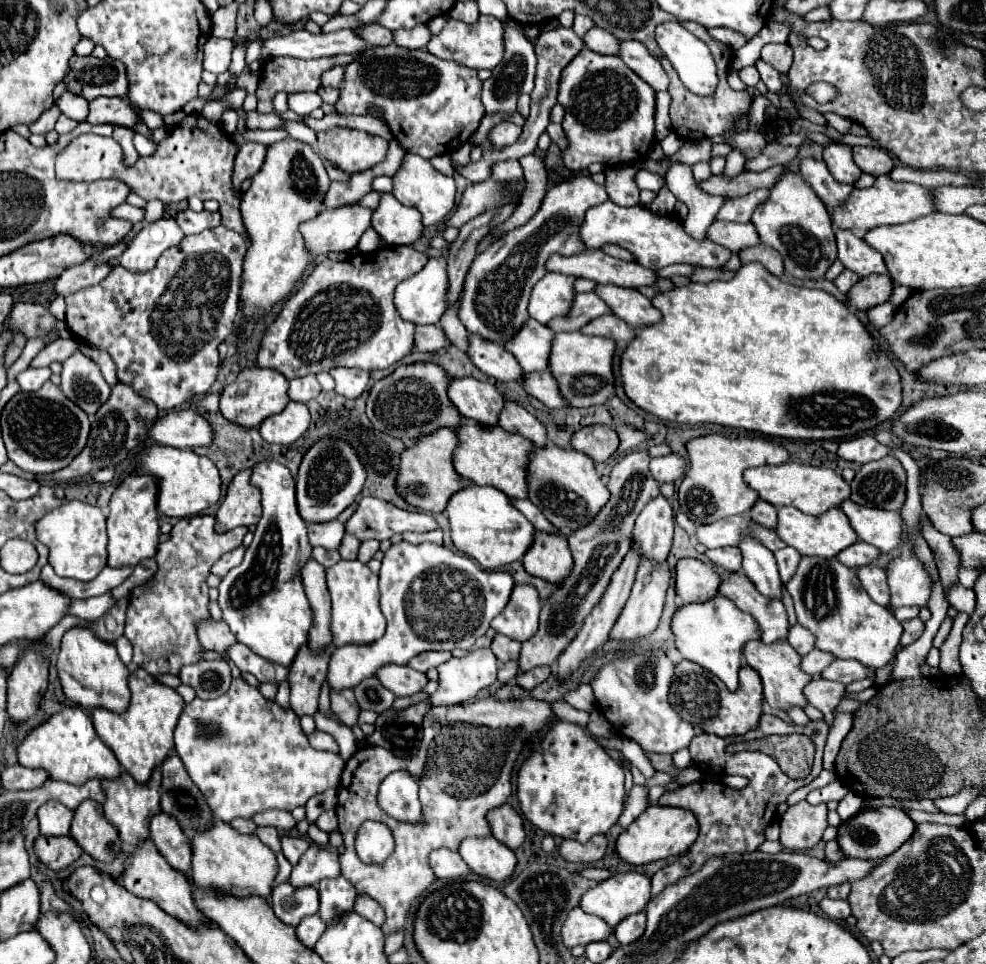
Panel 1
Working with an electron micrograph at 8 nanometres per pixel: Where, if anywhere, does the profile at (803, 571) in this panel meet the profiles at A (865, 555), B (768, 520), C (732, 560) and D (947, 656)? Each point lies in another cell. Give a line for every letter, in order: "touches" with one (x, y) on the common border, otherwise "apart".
A: touches (844, 564)
B: apart
C: apart
D: apart

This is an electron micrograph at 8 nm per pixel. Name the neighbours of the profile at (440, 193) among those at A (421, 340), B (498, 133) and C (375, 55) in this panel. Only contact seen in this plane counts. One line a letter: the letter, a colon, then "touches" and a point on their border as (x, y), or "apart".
A: apart
B: apart
C: touches (418, 155)

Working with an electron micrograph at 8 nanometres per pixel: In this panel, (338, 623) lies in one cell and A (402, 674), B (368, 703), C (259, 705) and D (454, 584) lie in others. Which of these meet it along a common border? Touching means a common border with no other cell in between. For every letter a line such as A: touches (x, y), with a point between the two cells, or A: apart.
A: apart
B: apart
C: apart
D: touches (382, 613)

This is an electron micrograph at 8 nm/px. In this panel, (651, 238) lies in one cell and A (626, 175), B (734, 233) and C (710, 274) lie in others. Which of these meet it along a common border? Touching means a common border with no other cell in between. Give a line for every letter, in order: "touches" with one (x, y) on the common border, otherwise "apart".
A: touches (621, 205)
B: touches (718, 244)
C: touches (707, 267)

